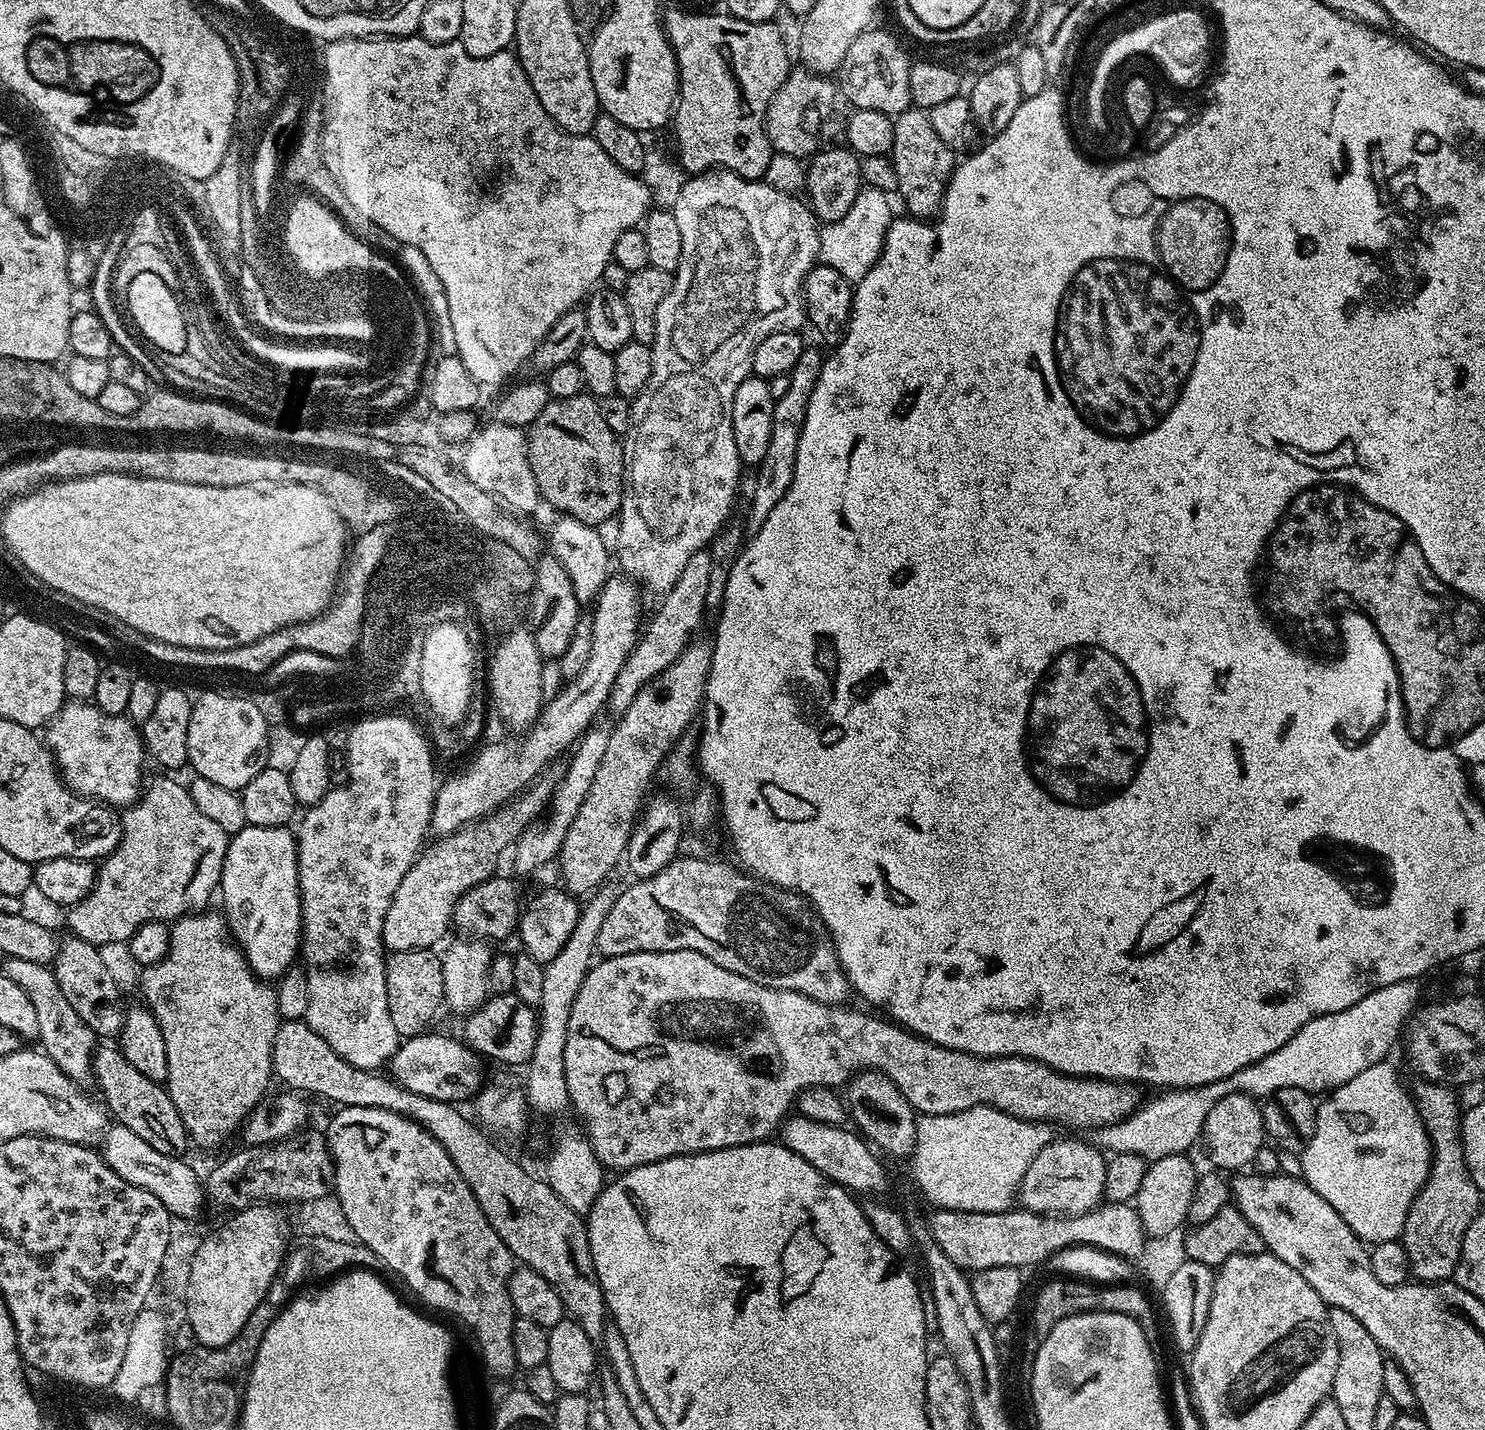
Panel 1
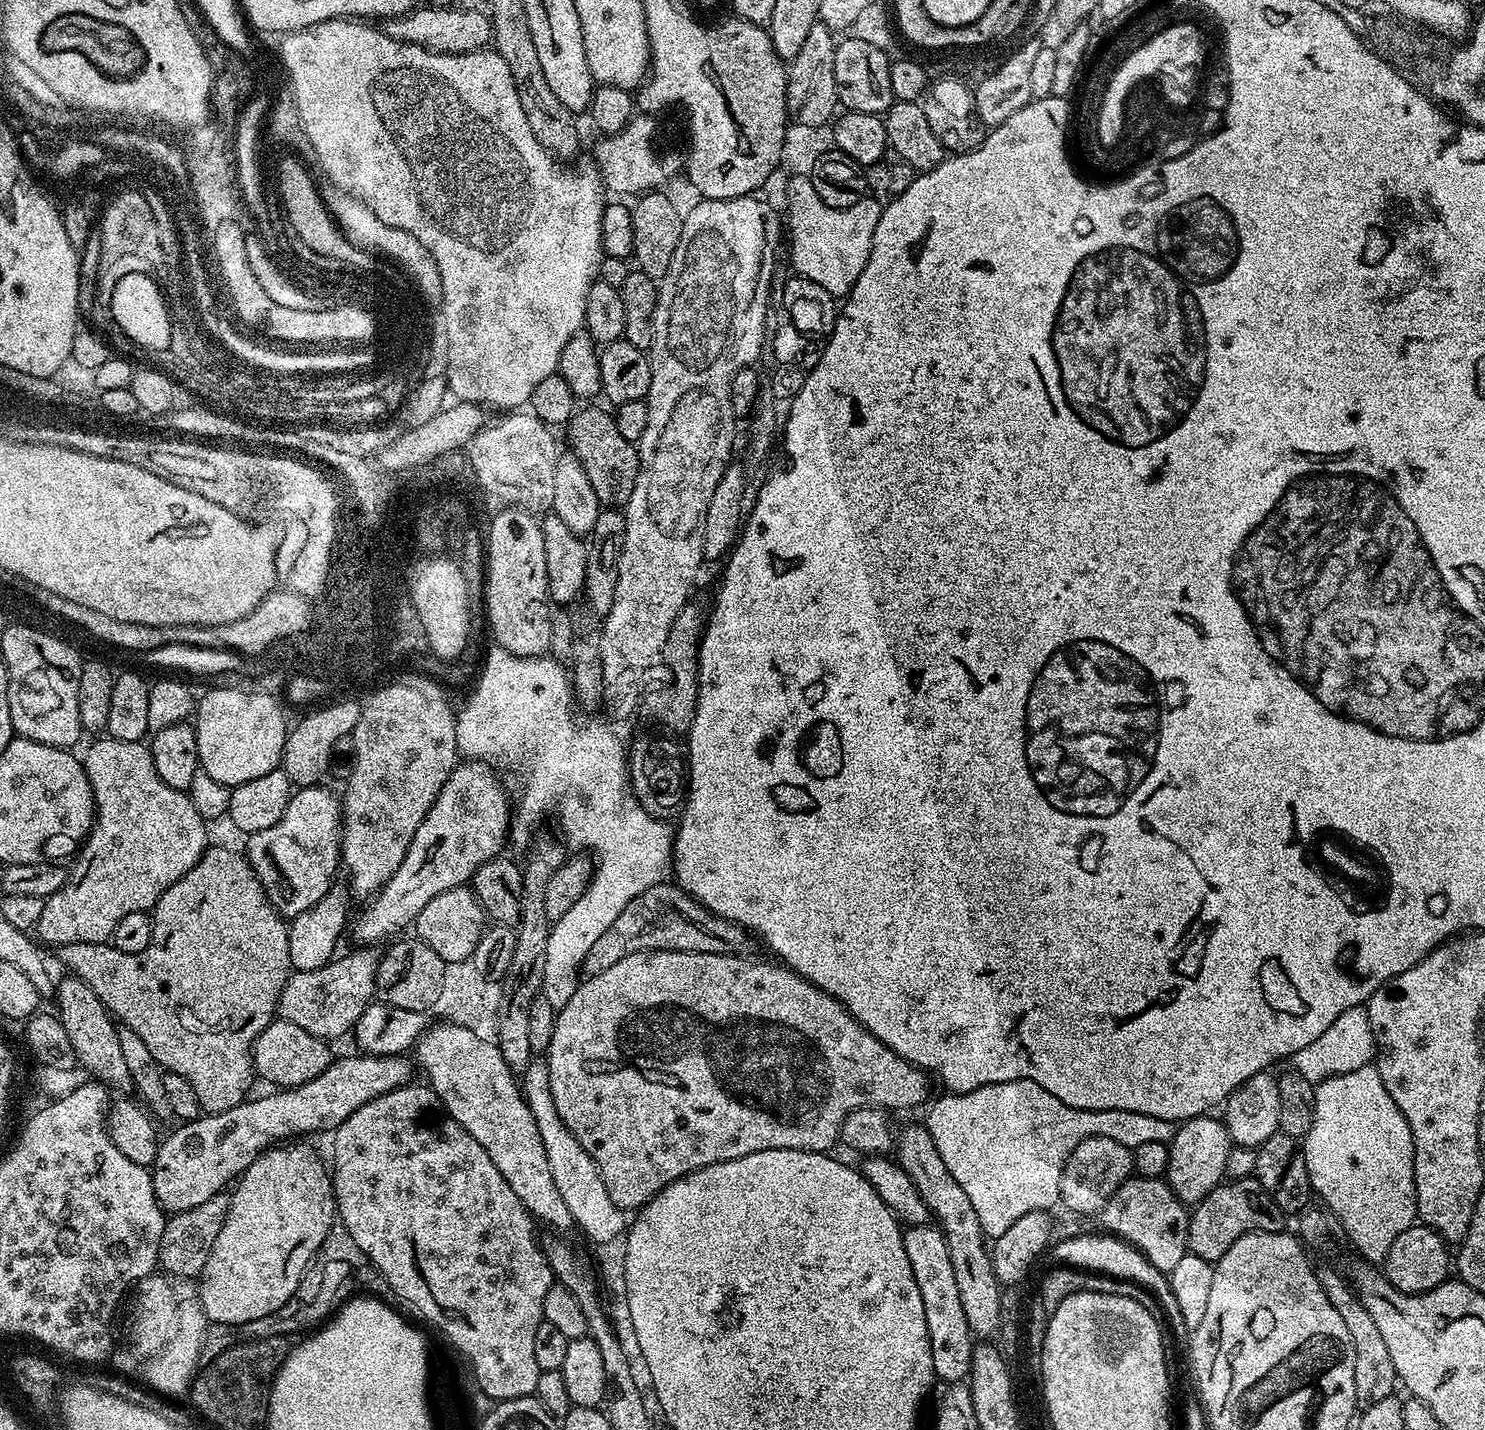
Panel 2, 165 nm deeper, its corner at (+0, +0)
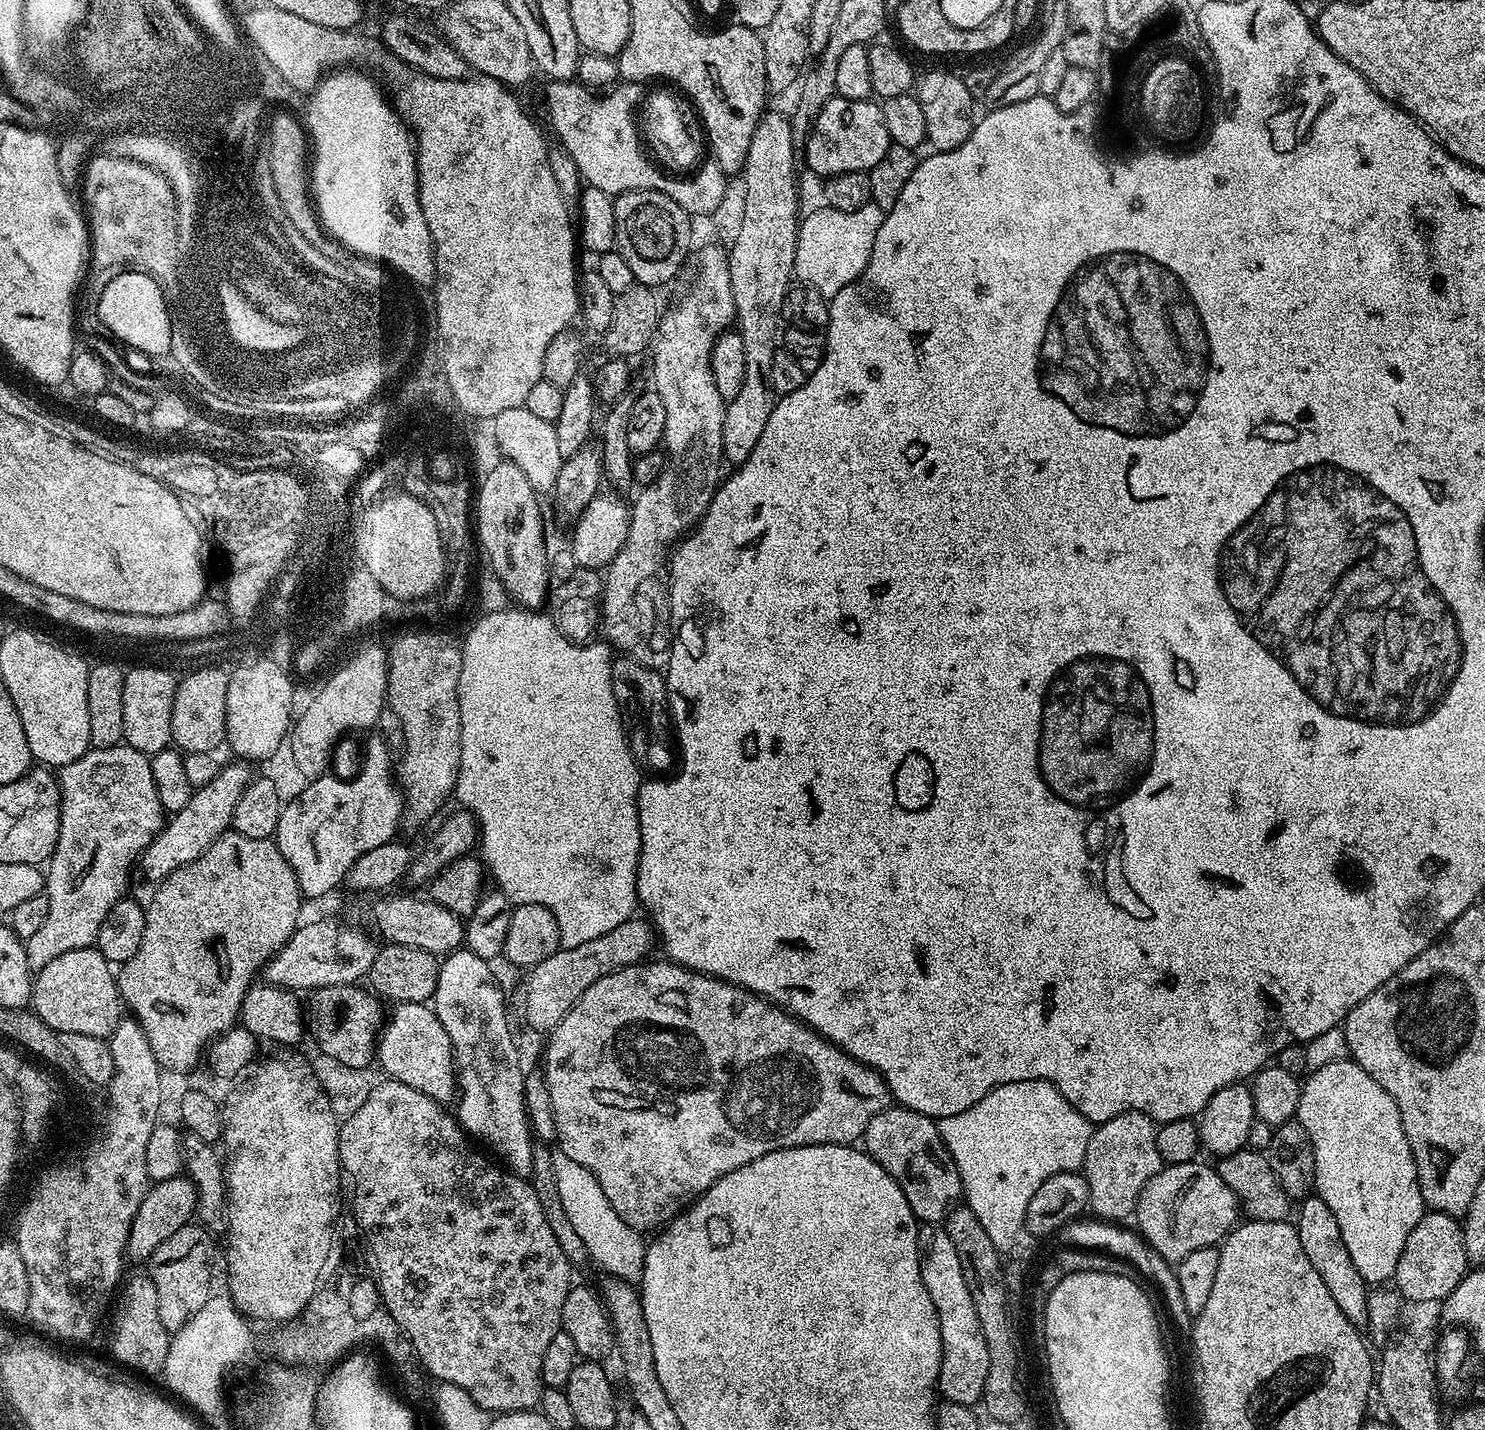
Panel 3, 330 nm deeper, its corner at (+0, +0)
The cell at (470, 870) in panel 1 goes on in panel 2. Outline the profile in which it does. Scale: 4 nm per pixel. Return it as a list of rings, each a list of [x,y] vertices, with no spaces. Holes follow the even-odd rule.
[[[360,946],[357,952],[337,955],[318,970],[293,971],[280,995],[279,1019],[302,1026],[306,1034],[325,1042],[333,1042],[355,1029],[358,1018],[377,999],[376,971],[381,953],[372,946]]]

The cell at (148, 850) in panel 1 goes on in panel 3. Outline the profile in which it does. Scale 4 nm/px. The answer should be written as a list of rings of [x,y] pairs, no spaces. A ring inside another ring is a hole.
[[[121,742],[115,744],[113,748],[93,748],[89,747],[88,751],[82,754],[82,758],[78,758],[74,762],[70,762],[66,765],[65,768],[59,769],[58,779],[60,782],[60,825],[58,826],[58,842],[56,843],[56,849],[54,850],[54,854],[51,858],[46,862],[46,895],[48,897],[48,909],[46,910],[46,922],[42,922],[42,927],[36,931],[25,943],[24,949],[26,950],[26,954],[28,955],[28,966],[33,970],[39,970],[42,966],[46,966],[46,962],[54,962],[54,958],[58,958],[58,954],[66,954],[66,950],[78,950],[79,948],[90,948],[93,947],[96,943],[96,939],[98,938],[98,930],[102,926],[102,918],[106,918],[106,914],[110,914],[110,906],[114,906],[114,902],[118,902],[119,900],[125,899],[126,893],[124,892],[128,888],[128,879],[132,876],[132,868],[134,872],[134,865],[139,861],[140,857],[143,856],[144,851],[147,850],[148,847],[152,845],[154,842],[154,838],[157,834],[160,833],[162,829],[164,829],[164,825],[166,823],[166,813],[164,811],[164,807],[162,806],[162,802],[158,802],[158,790],[154,786],[154,778],[150,774],[150,759],[149,757],[143,756],[138,750],[134,750],[133,748],[128,747],[127,744]]]

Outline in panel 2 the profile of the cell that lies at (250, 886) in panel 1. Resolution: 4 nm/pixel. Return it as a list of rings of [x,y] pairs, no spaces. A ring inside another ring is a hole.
[[[325,786],[296,788],[286,806],[286,814],[266,830],[247,837],[248,864],[257,876],[280,876],[281,916],[291,918],[302,910],[310,910],[318,898],[328,892],[332,875],[341,867],[340,833],[342,831],[342,800]]]

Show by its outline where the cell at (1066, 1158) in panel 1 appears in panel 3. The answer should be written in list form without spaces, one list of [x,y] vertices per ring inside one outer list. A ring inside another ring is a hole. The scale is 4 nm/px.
[[[1123,1112],[1104,1121],[1093,1131],[1082,1174],[1088,1183],[1088,1203],[1093,1217],[1107,1222],[1124,1222],[1136,1210],[1138,1194],[1158,1174],[1162,1161],[1156,1141],[1157,1125],[1141,1112]]]

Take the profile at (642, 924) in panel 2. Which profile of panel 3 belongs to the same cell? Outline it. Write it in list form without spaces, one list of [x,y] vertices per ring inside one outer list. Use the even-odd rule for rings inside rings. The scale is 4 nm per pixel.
[[[633,918],[622,922],[622,926],[614,926],[610,934],[602,934],[602,938],[594,938],[591,942],[582,942],[582,946],[559,948],[550,958],[538,962],[527,973],[528,981],[524,984],[524,993],[520,996],[520,1012],[524,1020],[536,1032],[551,1033],[552,1029],[566,1018],[566,1014],[578,1002],[578,998],[598,978],[606,978],[606,974],[617,972],[631,964],[641,963],[644,956],[654,944],[654,929],[647,919]]]

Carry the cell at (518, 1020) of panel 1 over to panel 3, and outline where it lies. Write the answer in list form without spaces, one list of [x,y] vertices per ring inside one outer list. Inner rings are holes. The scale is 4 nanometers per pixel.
[[[354,984],[317,988],[306,1000],[306,1028],[329,1060],[364,1064],[377,1055],[378,1041],[386,1023],[386,1008],[371,991]]]

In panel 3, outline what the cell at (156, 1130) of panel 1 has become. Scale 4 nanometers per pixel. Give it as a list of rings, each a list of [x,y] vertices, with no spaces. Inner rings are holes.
[[[95,946],[66,950],[66,954],[58,954],[54,962],[46,962],[46,966],[35,973],[30,1004],[46,1026],[57,1034],[90,1034],[90,1038],[103,1040],[111,1036],[122,1019],[117,973]]]

